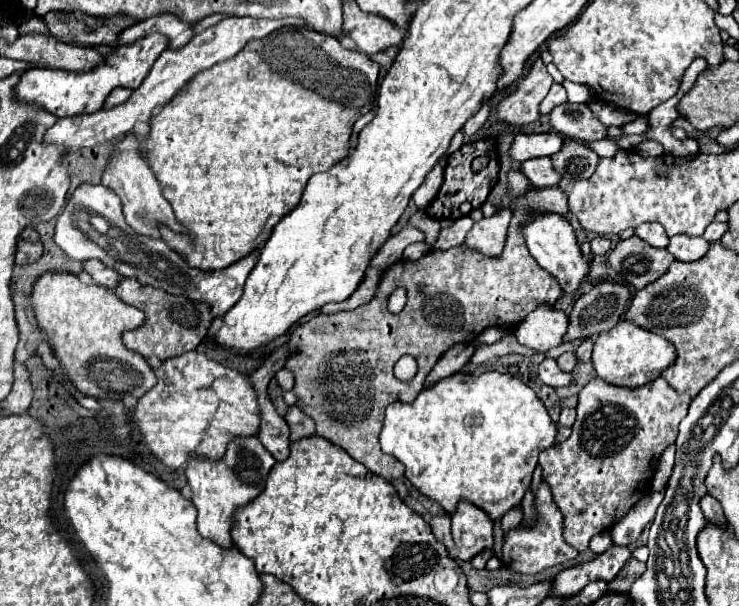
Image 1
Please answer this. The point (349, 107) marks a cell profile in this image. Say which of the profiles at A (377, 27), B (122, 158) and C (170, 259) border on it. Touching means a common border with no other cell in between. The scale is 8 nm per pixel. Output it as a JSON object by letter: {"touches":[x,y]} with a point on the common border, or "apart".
{"A":{"touches":[360,51]},"B":{"touches":[170,206]},"C":{"touches":[198,267]}}

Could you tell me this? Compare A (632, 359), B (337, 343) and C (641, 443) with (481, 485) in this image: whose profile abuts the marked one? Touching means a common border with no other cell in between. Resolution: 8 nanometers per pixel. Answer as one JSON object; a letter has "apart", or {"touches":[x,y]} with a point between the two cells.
{"A":"apart","B":{"touches":[382,427]},"C":{"touches":[543,450]}}

